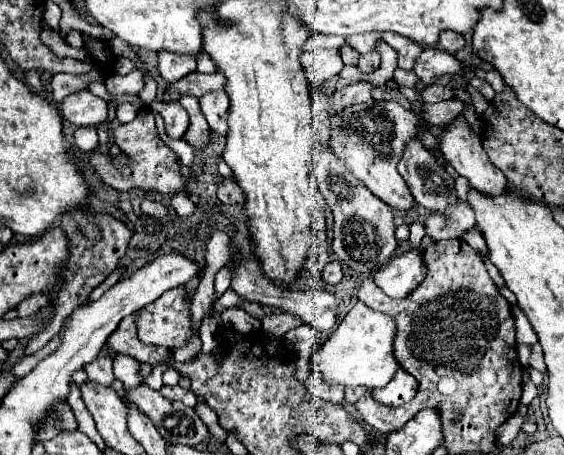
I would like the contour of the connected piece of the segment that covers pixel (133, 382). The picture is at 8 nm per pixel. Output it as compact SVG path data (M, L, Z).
M117 354L113 360L113 372L115 378L123 382L123 390L131 390L133 386L141 386L143 380L139 376L141 364L135 358L129 358L125 354Z

